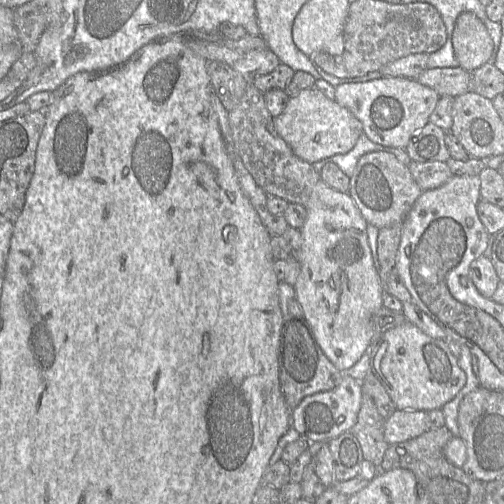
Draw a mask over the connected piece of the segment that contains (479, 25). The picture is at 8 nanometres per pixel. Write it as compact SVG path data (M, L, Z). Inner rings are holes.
M469 11L458 16L452 42L459 66L471 73L487 63L494 50L494 43L487 27Z

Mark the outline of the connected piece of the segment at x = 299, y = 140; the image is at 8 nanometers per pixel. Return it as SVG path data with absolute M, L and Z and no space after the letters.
M311 87L290 97L284 111L274 119L278 135L300 159L313 164L322 159L348 153L364 133L362 123L345 107Z

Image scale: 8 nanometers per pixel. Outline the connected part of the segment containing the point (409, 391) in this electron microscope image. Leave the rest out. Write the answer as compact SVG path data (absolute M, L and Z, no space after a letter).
M409 321L386 331L374 349L369 349L370 370L379 379L398 410L442 409L466 383L466 375L459 367L457 357L442 339L433 338L422 332Z

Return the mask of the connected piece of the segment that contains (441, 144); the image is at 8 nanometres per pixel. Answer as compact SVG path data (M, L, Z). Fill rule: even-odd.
M428 122L420 131L414 134L406 146L411 161L416 162L446 162L451 158L445 143L446 131Z

